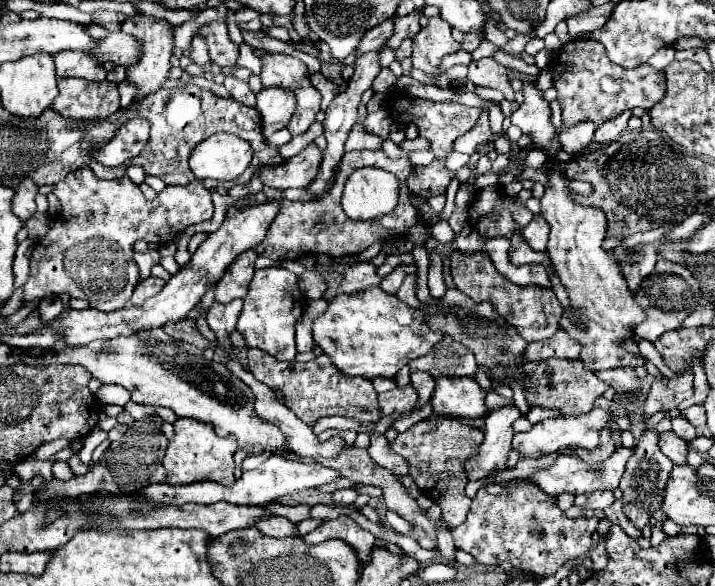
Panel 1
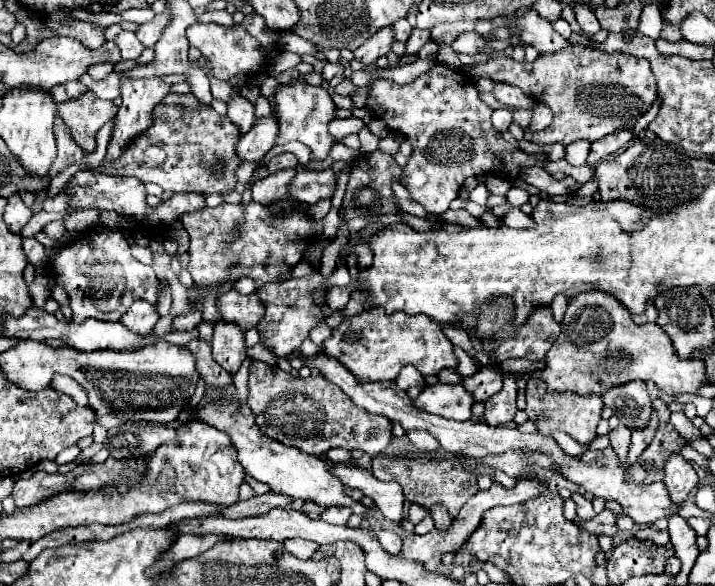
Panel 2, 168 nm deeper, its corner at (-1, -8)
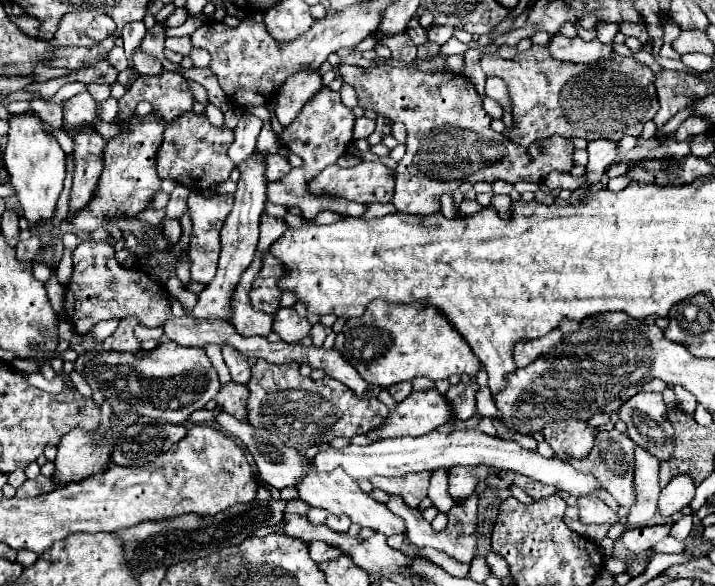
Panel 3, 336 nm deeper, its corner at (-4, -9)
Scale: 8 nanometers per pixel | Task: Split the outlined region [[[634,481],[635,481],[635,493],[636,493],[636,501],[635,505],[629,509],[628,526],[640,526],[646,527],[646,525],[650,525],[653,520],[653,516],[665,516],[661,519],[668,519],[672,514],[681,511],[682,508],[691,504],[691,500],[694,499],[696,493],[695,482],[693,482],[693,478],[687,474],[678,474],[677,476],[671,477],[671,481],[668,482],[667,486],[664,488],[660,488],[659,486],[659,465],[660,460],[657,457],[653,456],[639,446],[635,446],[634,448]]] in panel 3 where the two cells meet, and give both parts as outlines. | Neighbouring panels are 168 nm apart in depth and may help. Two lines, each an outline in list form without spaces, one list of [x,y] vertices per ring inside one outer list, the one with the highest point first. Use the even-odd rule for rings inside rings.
[[[635,446],[634,451],[636,501],[629,509],[628,526],[646,527],[653,522],[653,516],[658,516],[658,499],[662,490],[658,477],[660,460],[639,446]]]
[[[678,474],[671,477],[667,486],[660,490],[658,499],[658,516],[665,516],[661,519],[668,519],[672,514],[681,511],[682,508],[691,504],[696,493],[695,482],[687,474]]]

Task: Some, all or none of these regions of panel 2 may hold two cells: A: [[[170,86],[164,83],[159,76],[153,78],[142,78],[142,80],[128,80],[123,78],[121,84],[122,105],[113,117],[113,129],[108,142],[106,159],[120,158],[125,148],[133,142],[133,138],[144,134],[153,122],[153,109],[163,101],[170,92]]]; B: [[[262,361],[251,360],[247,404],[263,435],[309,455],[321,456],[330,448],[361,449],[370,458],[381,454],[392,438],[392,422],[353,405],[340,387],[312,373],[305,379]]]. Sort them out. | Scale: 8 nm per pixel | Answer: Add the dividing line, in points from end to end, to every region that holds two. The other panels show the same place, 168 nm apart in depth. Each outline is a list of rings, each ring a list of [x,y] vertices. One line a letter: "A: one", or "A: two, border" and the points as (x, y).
A: one
B: one

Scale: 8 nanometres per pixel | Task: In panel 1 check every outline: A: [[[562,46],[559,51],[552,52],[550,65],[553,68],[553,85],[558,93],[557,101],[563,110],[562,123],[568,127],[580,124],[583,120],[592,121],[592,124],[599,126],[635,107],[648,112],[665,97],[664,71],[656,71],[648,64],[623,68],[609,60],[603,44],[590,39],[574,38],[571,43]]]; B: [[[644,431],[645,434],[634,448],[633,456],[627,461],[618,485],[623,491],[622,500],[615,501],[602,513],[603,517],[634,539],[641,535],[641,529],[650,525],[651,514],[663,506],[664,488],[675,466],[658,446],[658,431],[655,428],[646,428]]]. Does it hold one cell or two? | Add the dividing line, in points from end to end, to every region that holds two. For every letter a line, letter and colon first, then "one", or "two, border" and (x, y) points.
A: one
B: two, border (622, 500), (621, 508), (624, 514), (639, 530)

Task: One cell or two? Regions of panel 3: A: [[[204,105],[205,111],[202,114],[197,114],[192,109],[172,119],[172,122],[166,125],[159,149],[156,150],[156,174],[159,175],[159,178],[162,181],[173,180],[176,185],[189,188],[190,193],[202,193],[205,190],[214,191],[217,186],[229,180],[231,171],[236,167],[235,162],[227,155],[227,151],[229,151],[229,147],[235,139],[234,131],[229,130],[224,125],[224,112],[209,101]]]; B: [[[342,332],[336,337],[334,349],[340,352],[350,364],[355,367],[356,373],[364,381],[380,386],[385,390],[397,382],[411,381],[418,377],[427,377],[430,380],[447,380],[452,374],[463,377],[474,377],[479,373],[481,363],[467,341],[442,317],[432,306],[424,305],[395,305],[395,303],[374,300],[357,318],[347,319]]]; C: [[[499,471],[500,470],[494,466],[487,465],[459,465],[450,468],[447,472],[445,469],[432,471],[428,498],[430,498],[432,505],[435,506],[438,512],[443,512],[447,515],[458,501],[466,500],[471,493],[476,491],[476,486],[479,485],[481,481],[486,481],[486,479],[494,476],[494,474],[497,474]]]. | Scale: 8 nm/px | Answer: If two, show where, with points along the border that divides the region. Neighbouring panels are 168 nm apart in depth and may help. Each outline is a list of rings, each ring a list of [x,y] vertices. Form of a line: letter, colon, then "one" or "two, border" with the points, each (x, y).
A: two, border (204, 112), (204, 115), (215, 125), (223, 125)
B: one
C: two, border (447, 472), (447, 490), (456, 502)

